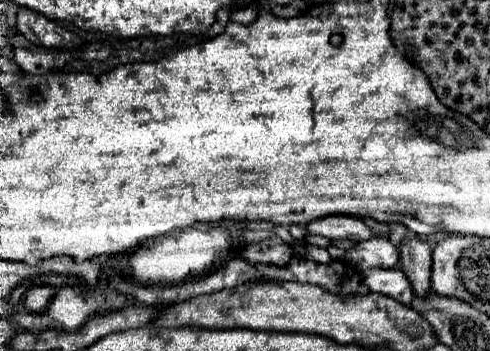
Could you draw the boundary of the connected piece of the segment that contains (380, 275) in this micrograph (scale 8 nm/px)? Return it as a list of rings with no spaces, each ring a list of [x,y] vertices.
[[[401,269],[391,271],[367,271],[363,275],[363,283],[369,285],[371,291],[389,295],[391,299],[411,305],[413,301],[413,287]]]

